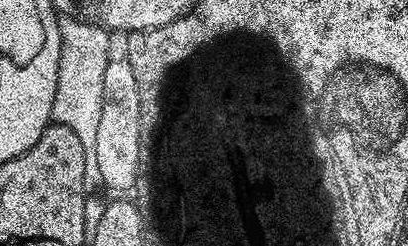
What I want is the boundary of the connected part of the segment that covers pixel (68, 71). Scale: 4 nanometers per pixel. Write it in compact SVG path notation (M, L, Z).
M66 16L59 20L62 46L60 71L56 75L56 99L52 99L52 121L55 125L68 127L68 131L80 139L83 148L90 151L96 143L96 130L100 124L104 71L108 60L108 54L105 53L108 33L101 25L87 21Z

